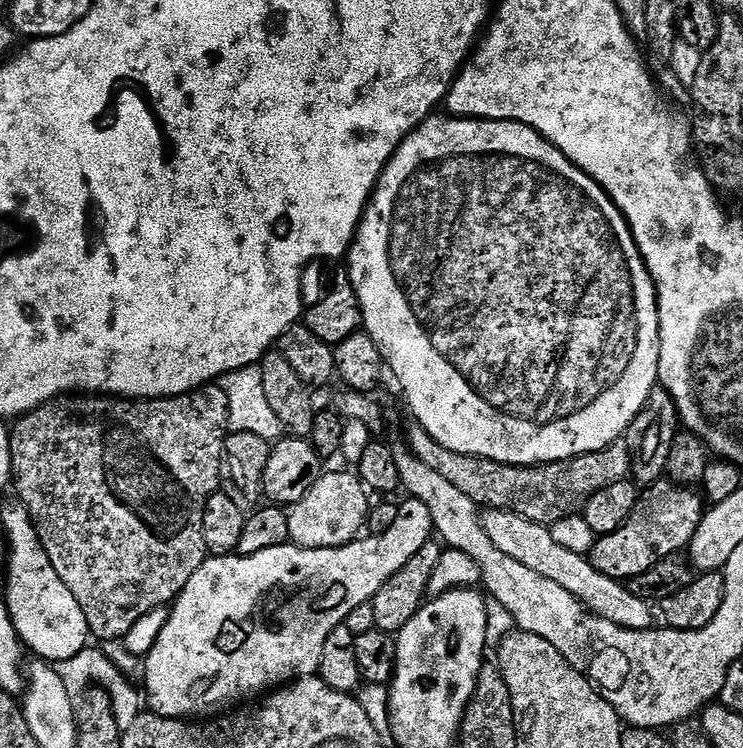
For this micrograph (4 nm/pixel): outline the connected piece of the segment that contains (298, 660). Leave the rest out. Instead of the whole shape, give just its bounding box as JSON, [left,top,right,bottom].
[142,498,434,718]

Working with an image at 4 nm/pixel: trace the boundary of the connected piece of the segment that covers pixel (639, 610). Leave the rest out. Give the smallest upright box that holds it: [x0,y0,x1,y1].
[479,510,652,632]

